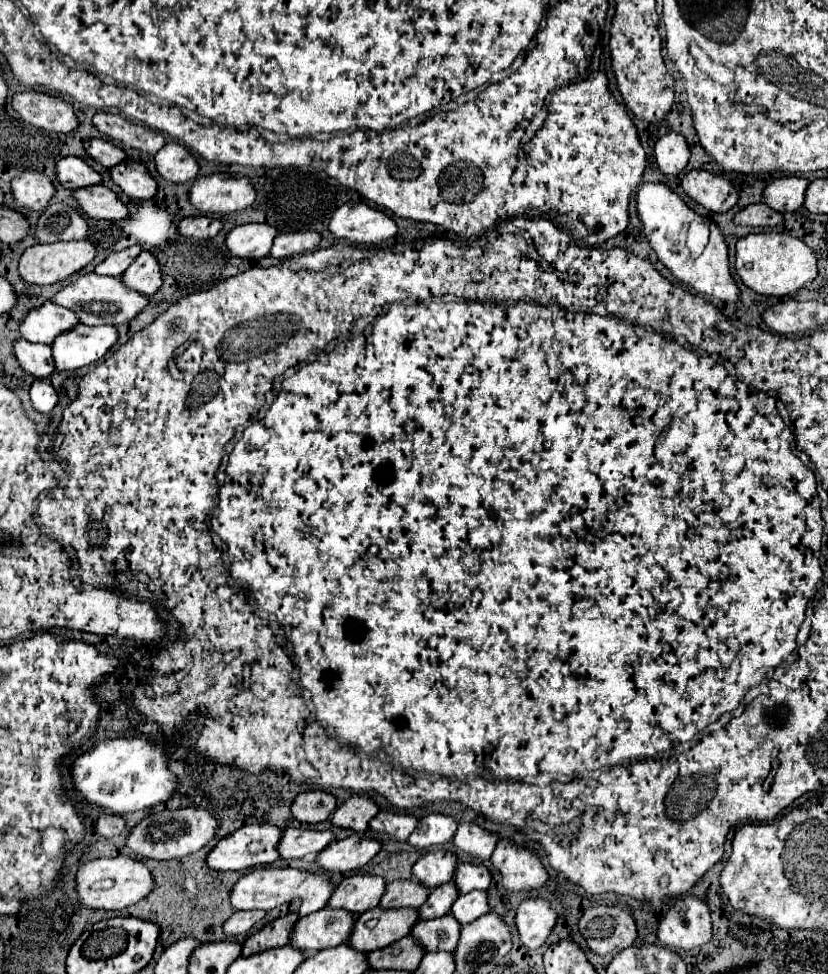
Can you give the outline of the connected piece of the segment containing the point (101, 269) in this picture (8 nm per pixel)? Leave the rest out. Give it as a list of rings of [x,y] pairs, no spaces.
[[[131,246],[121,252],[115,252],[115,254],[107,256],[101,264],[97,264],[95,272],[105,274],[105,276],[121,276],[127,270],[127,266],[139,256],[139,252],[141,252],[139,246]]]

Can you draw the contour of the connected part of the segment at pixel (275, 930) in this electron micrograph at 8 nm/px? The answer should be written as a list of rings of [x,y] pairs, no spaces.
[[[287,914],[269,922],[265,928],[251,934],[243,942],[241,956],[253,956],[253,954],[277,948],[277,946],[285,946],[289,942],[289,932],[293,930],[295,920],[297,920],[297,914]]]

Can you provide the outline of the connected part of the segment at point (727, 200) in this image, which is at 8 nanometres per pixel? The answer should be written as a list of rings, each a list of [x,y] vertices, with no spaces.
[[[705,170],[687,172],[681,180],[681,188],[693,202],[709,212],[727,212],[737,204],[739,198],[735,186],[729,180]]]

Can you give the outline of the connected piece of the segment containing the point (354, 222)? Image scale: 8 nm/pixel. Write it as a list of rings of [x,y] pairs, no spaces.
[[[363,202],[343,204],[337,208],[329,222],[329,230],[337,238],[357,244],[379,244],[397,234],[397,226],[387,214]]]

